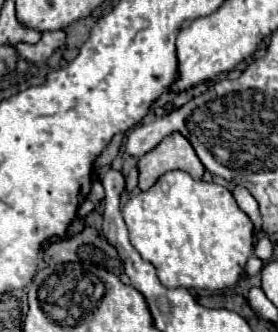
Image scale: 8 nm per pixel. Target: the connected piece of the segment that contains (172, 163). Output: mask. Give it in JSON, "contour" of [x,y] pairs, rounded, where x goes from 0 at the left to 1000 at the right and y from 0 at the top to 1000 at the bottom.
{"contour":[[[644,398],[608,404],[543,458],[514,464],[493,488],[493,512],[507,572],[536,572],[550,548],[608,512],[665,512],[701,542],[716,542],[737,518],[694,440]]]}

